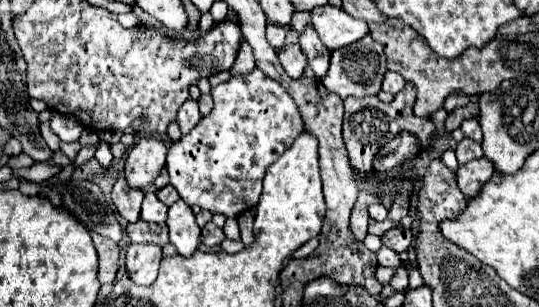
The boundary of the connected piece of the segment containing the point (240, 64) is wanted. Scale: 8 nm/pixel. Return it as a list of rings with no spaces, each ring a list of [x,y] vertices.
[[[242,38],[240,40],[240,50],[238,50],[238,56],[234,60],[234,66],[230,68],[230,74],[232,76],[242,76],[242,74],[250,72],[252,68],[254,68],[254,54],[252,54],[250,44]]]

